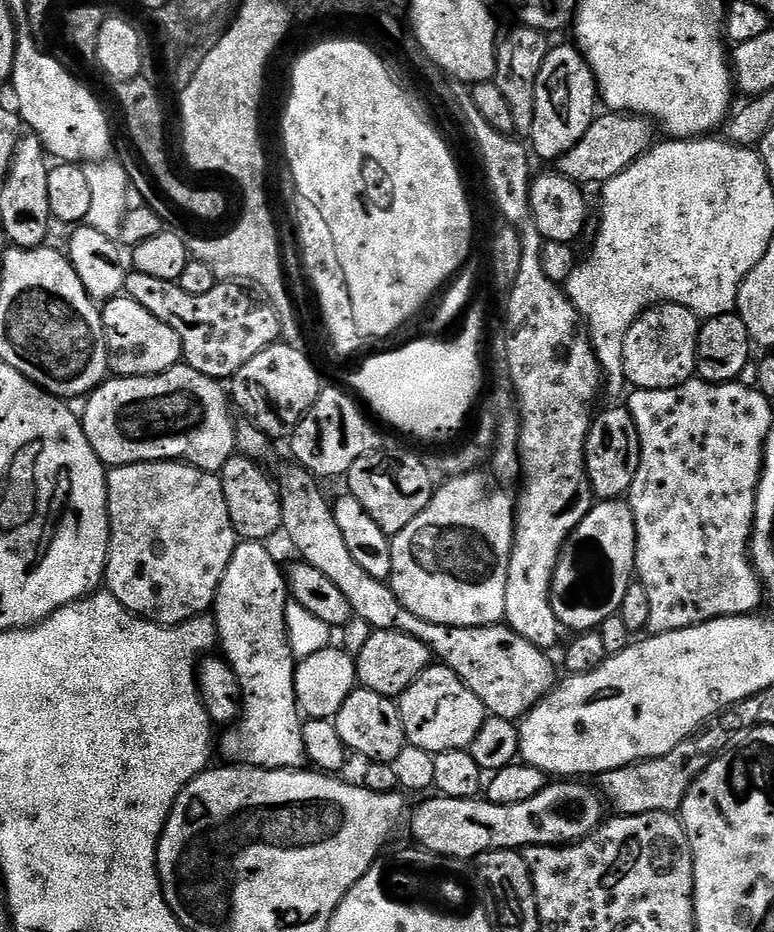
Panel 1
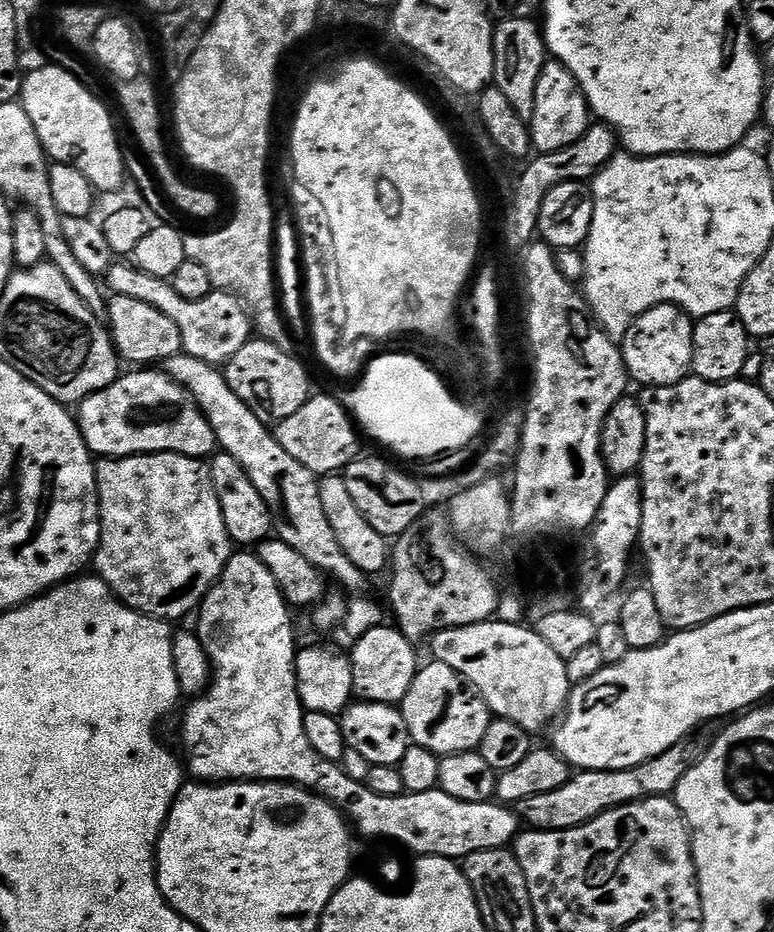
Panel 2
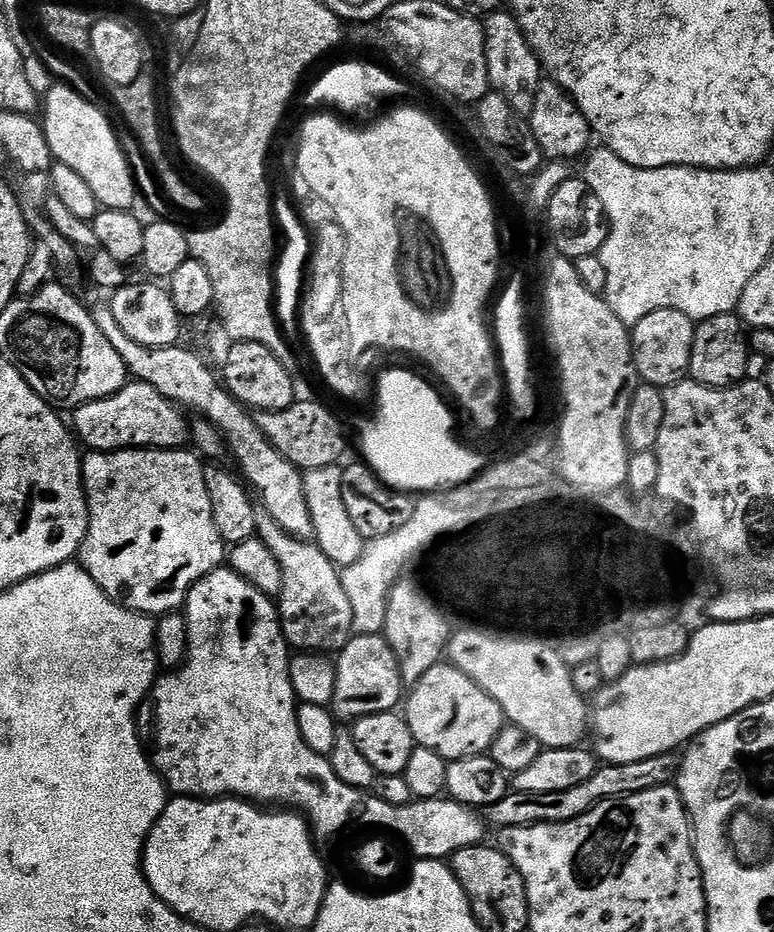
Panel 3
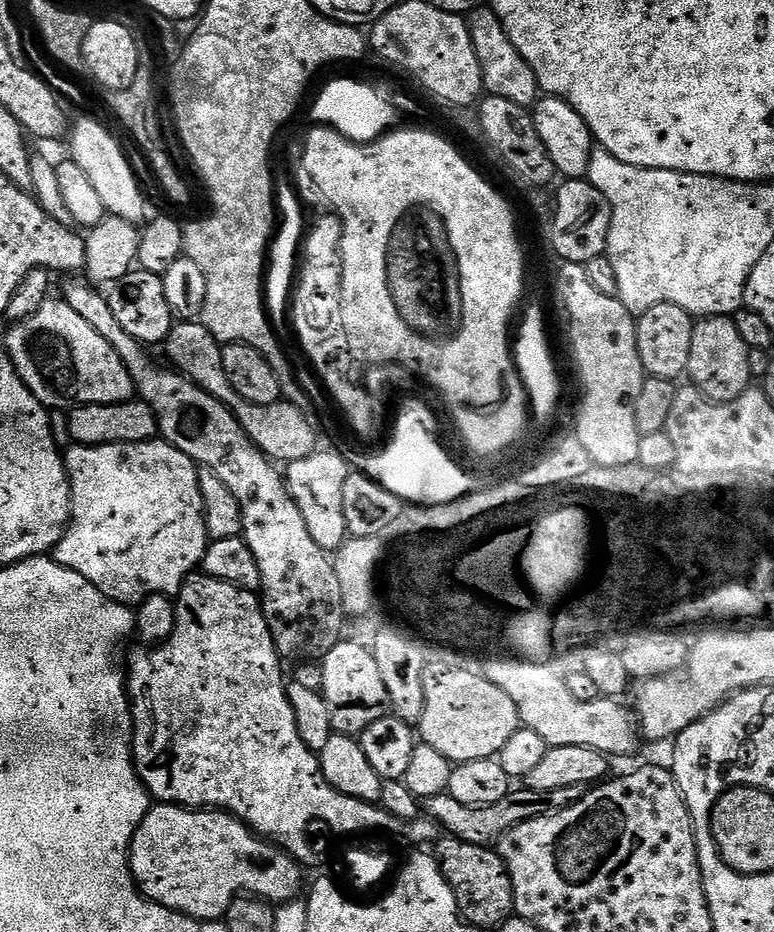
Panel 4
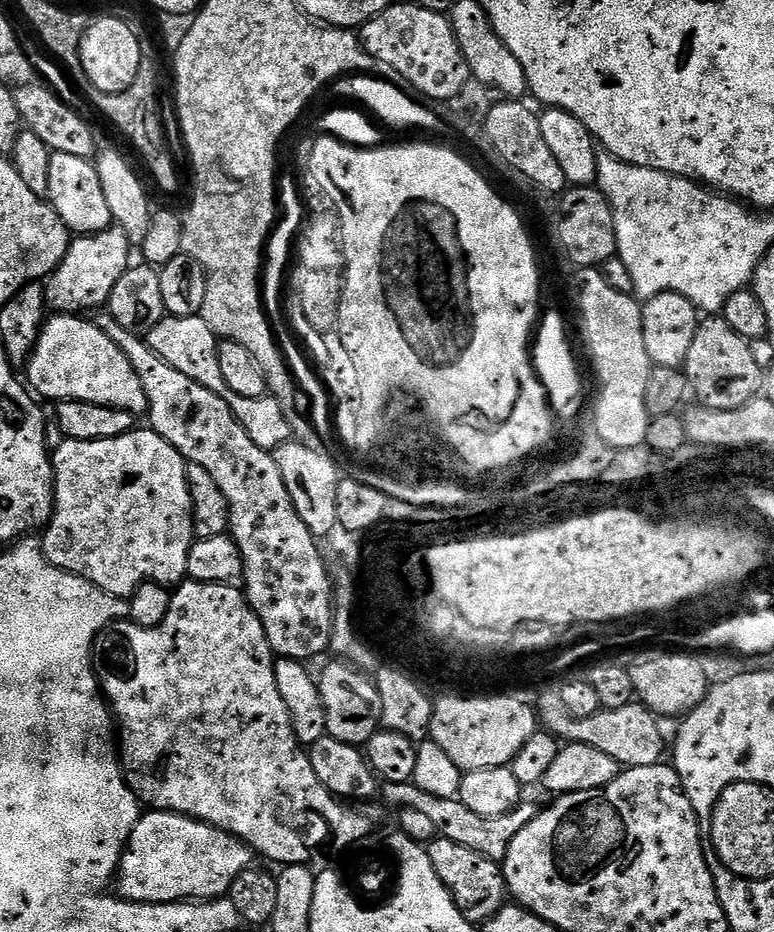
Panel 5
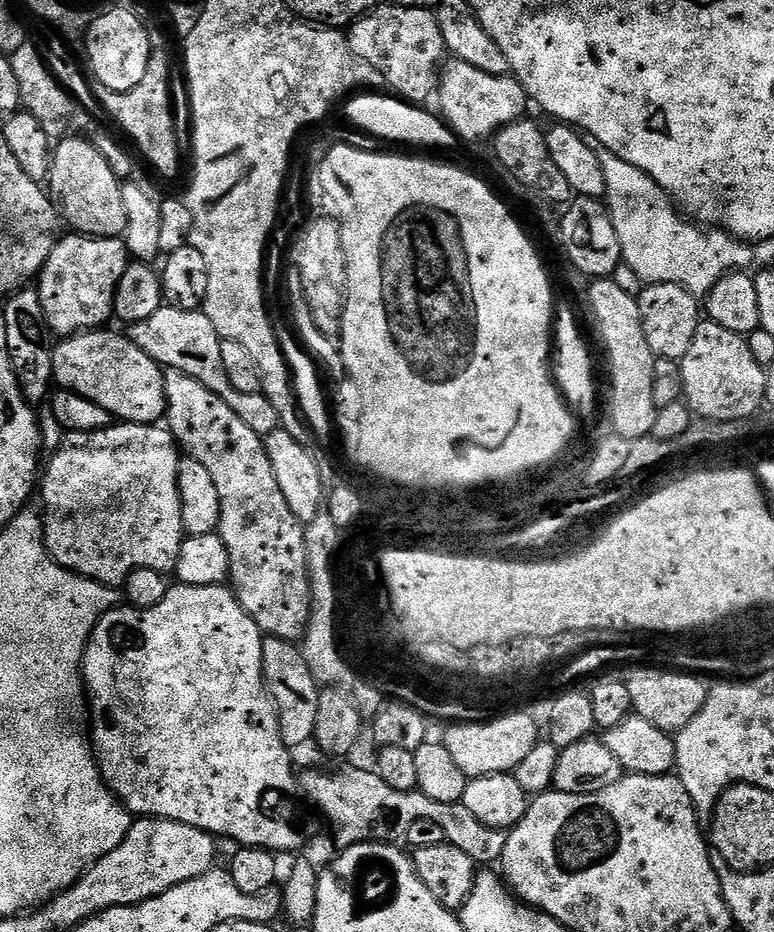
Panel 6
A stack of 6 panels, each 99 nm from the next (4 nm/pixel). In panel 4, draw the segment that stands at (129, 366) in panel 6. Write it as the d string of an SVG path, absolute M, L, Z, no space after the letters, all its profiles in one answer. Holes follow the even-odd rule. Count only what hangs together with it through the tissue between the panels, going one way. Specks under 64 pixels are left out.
M49 298L48 301L30 318L17 320L11 325L8 337L2 340L3 347L8 349L8 357L12 359L12 365L16 367L16 373L22 378L22 382L40 399L40 403L49 410L55 408L71 409L82 404L123 404L134 396L132 373L126 370L122 358L82 318L74 314L70 306L61 298Z

